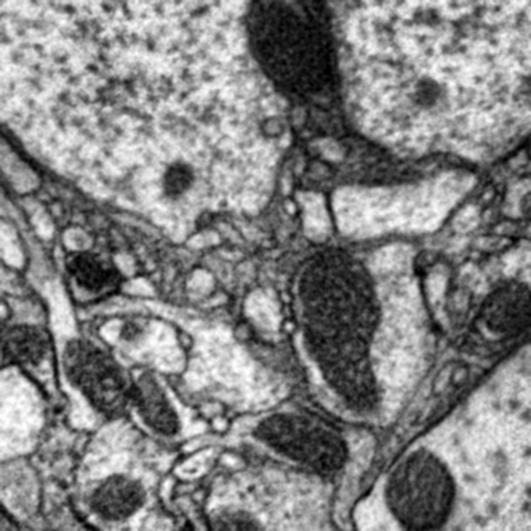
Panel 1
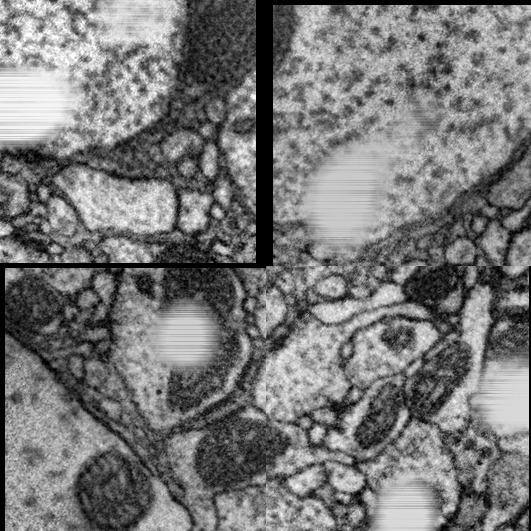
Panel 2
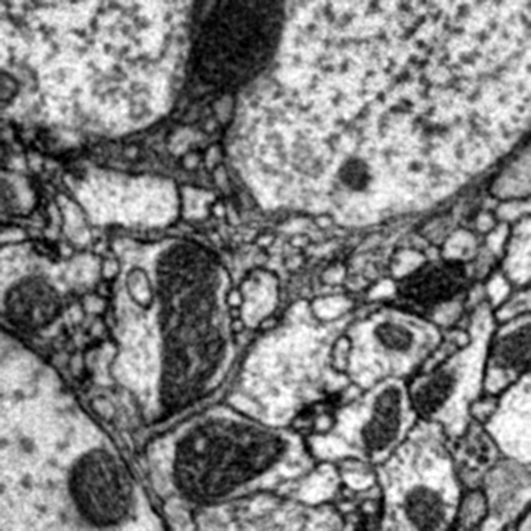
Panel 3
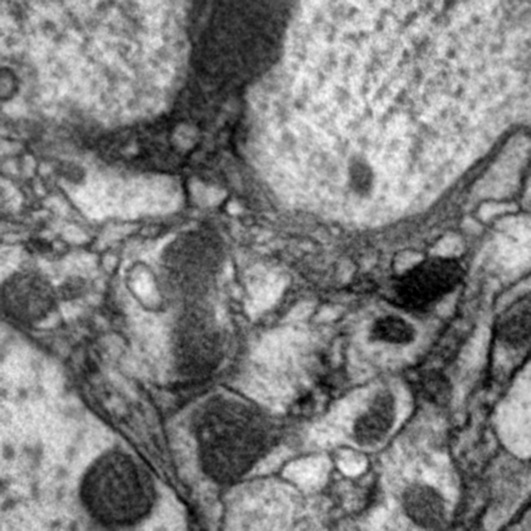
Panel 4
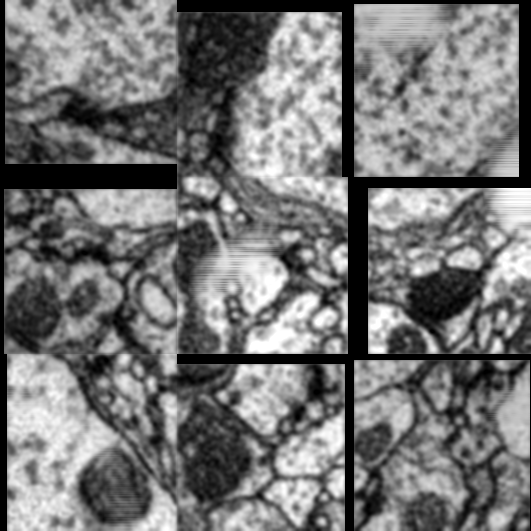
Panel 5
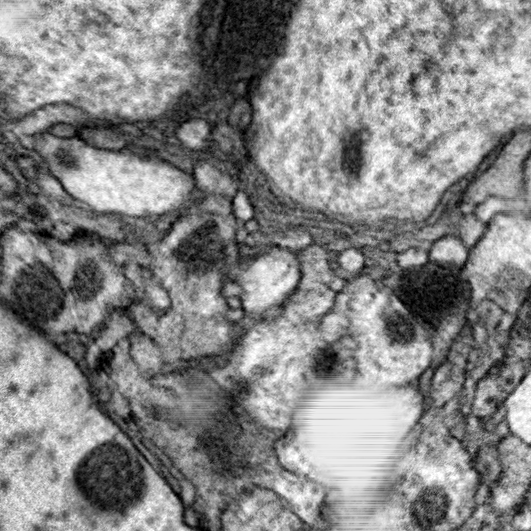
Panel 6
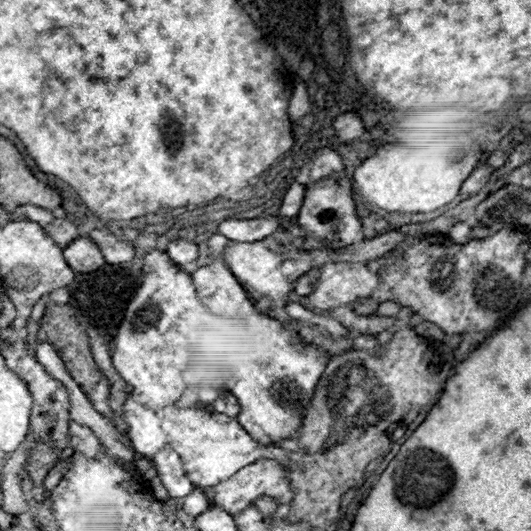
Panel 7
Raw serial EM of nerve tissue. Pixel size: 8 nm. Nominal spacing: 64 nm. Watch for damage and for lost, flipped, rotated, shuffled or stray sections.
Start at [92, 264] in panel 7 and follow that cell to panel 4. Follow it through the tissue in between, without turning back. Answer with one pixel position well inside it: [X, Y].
[451, 246]

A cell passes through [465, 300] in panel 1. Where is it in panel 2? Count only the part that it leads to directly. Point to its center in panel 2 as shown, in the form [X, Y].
[88, 298]

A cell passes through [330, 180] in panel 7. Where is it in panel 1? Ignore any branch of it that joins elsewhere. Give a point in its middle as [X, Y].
[367, 343]

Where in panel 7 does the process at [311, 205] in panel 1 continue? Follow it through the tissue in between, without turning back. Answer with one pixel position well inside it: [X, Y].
[324, 162]

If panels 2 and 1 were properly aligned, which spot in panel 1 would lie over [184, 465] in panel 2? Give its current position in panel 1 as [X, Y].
[359, 458]

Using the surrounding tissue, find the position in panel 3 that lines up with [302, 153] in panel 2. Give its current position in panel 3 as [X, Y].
[289, 148]

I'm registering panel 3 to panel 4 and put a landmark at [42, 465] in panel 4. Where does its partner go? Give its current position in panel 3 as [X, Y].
[34, 452]

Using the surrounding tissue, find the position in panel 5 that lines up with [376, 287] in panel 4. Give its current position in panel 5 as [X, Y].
[392, 296]

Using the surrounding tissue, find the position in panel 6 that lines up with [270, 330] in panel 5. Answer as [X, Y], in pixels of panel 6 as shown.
[277, 331]

